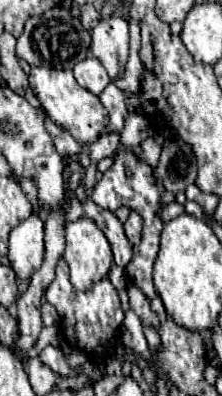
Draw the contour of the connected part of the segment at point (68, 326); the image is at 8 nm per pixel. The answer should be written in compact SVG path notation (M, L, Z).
M63 257L57 263L53 283L45 289L45 299L59 311L59 315L63 315L63 333L71 345L83 349L91 359L103 355L109 349L111 341L117 337L119 325L123 323L121 303L111 281L103 279L89 291L77 291L69 281L69 267Z

